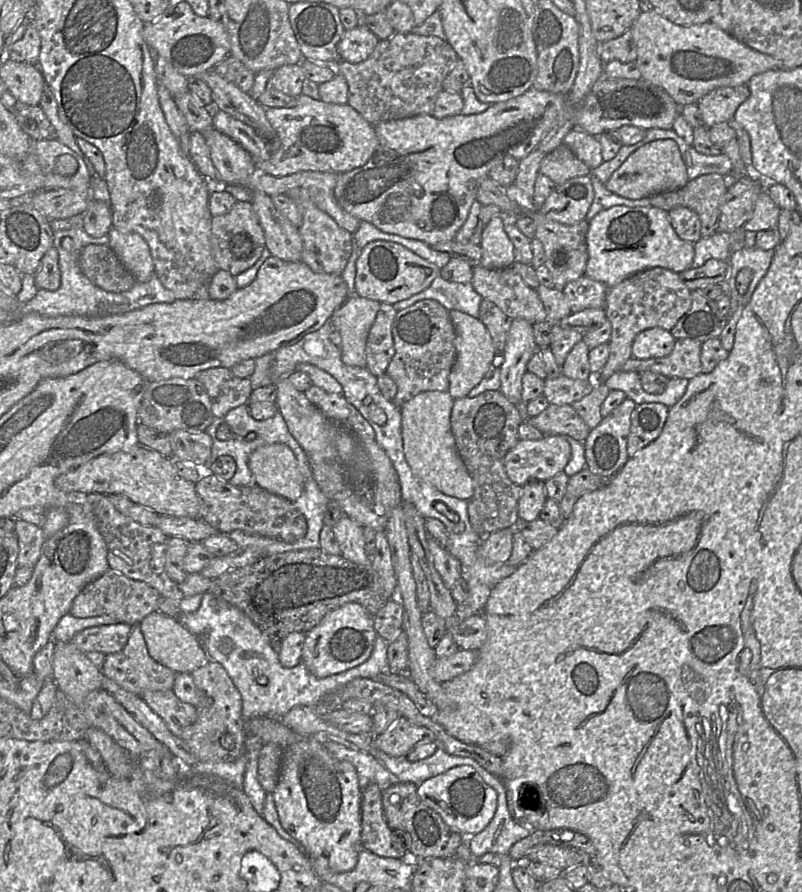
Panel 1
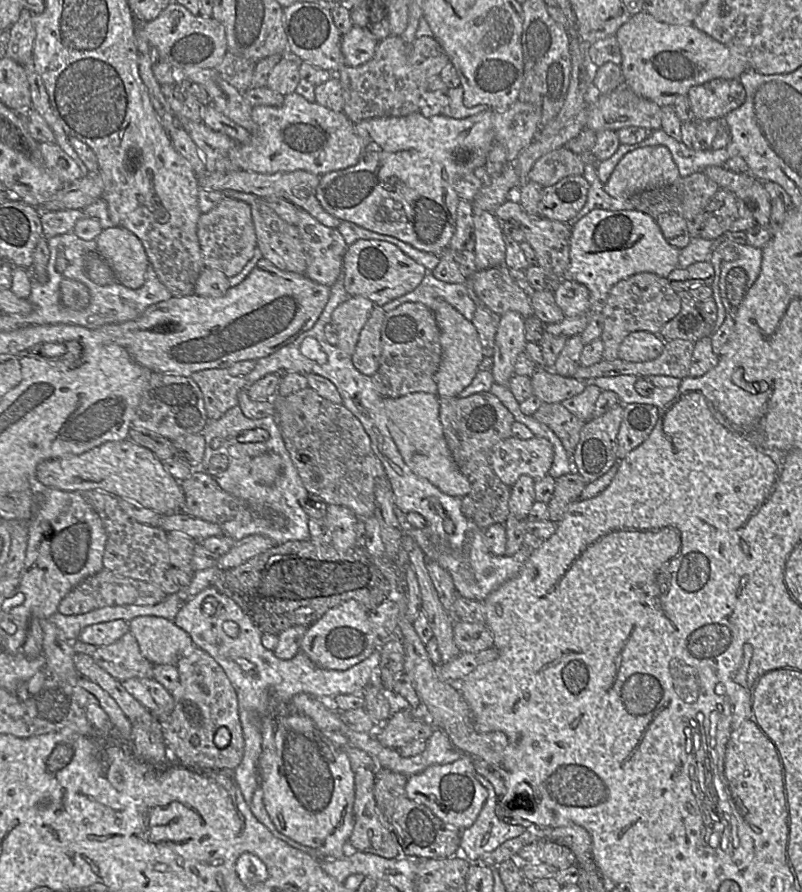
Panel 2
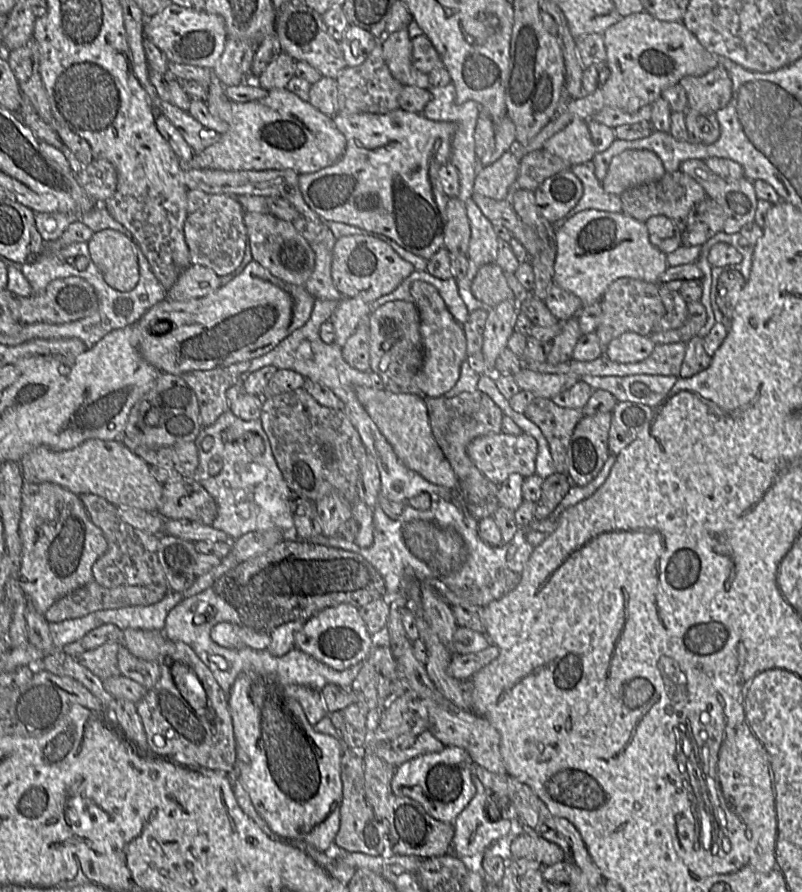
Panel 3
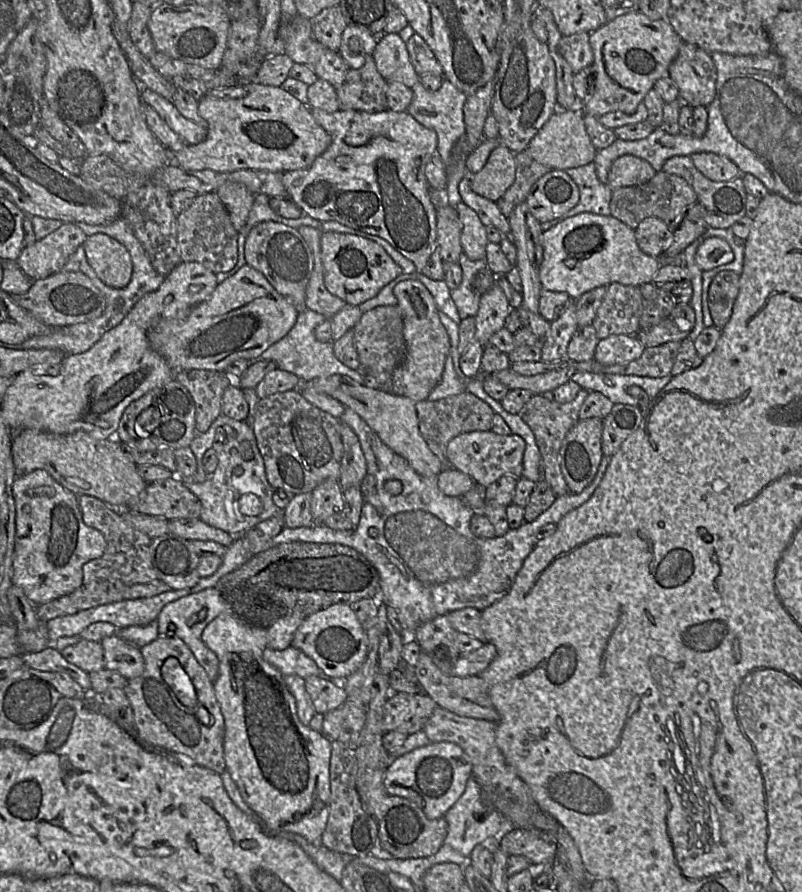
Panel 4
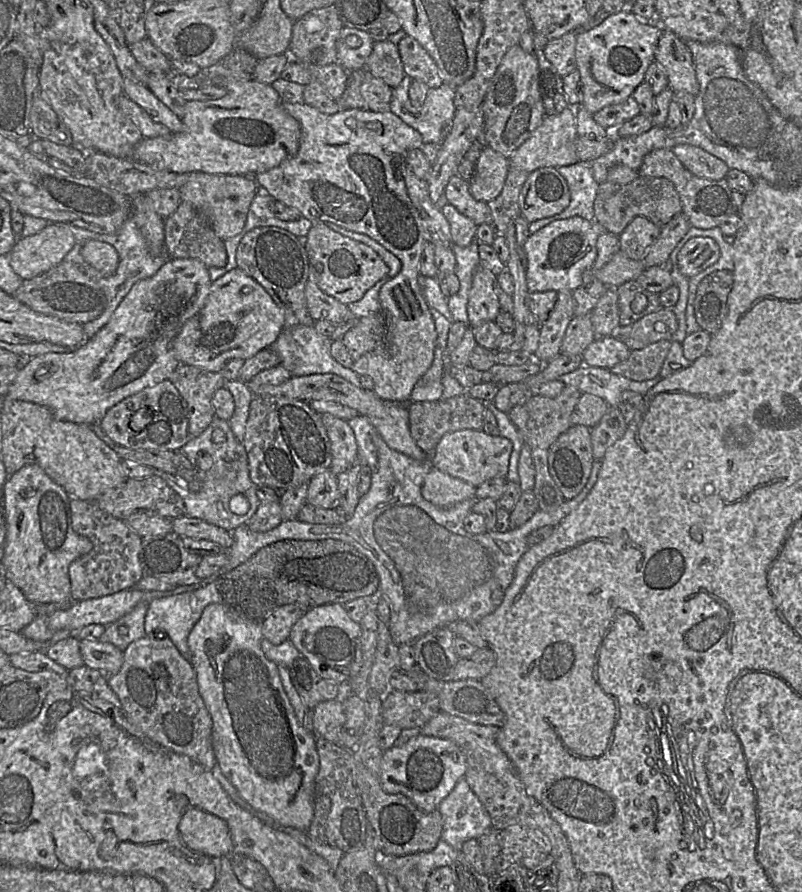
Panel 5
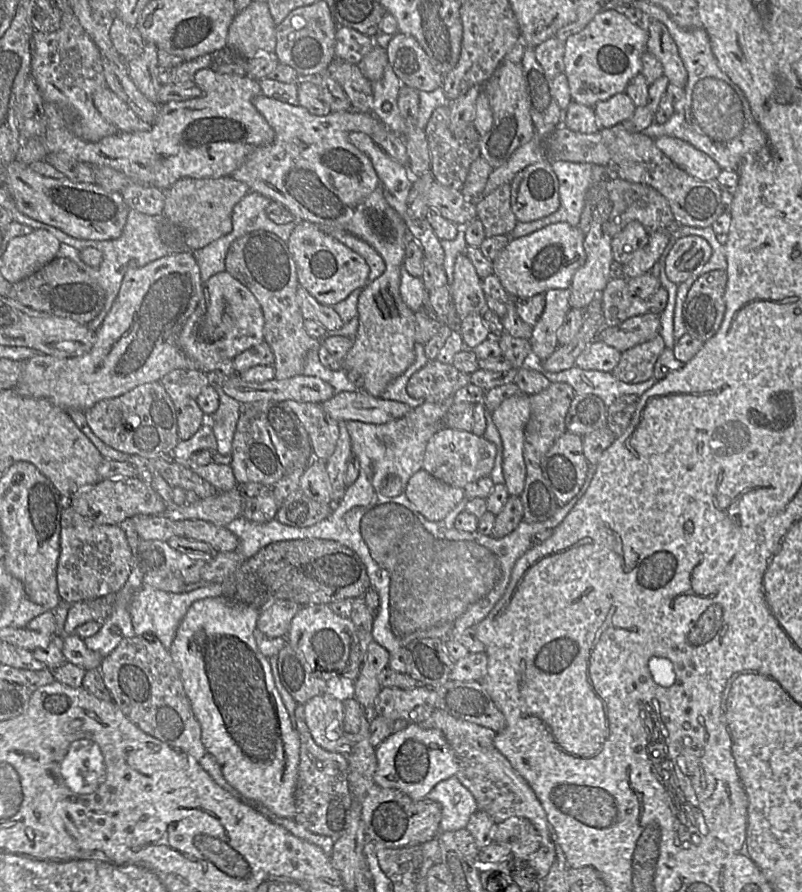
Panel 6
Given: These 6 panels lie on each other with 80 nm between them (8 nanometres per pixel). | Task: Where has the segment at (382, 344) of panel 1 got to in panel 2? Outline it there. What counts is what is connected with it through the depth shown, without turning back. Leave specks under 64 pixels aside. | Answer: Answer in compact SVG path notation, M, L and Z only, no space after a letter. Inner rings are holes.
M375 305L367 322L360 332L355 352L351 357L353 365L362 373L374 376L379 372L381 356L381 328L386 311Z

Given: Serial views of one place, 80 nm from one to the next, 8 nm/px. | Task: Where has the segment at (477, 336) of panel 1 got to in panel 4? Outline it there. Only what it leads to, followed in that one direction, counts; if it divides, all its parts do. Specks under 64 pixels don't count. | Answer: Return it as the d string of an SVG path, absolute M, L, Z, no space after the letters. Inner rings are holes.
M415 279L400 281L394 286L394 294L403 315L407 353L404 362L393 373L389 392L420 402L426 400L441 381L452 345L440 321L435 300L424 284Z

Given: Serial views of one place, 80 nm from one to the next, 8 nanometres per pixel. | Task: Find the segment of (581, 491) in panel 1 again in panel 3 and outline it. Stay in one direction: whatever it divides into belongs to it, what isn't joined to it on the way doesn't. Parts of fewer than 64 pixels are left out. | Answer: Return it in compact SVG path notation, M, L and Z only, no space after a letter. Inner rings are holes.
M554 473L544 479L541 495L536 502L535 520L548 518L574 486L566 473Z

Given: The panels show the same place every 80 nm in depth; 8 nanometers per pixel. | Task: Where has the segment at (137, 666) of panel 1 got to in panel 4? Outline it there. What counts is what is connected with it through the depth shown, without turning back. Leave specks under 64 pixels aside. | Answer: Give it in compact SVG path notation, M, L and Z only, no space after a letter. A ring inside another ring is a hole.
M80 639L60 651L70 663L88 673L105 669L104 650L100 642Z

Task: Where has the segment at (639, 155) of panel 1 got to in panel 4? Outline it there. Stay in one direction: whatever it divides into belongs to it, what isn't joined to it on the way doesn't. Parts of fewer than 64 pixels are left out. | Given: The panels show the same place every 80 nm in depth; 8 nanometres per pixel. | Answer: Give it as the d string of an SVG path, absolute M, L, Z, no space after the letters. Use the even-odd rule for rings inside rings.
M625 154L613 161L606 184L611 189L633 186L647 182L657 171L646 160Z

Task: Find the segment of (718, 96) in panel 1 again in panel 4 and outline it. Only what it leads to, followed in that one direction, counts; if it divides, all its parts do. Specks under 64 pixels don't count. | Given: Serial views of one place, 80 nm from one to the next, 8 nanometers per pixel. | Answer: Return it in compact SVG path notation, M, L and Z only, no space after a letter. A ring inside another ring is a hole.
M683 42L677 56L668 67L681 101L691 107L707 107L716 92L717 71L710 53Z

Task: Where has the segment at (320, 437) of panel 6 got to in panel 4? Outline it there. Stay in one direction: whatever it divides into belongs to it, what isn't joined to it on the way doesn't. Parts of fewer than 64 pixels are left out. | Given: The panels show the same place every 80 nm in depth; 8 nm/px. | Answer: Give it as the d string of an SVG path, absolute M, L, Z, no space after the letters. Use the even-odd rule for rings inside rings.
M346 424L341 426L341 438L344 451L341 460L340 477L336 481L342 489L360 487L363 479L368 474L360 442L353 430Z

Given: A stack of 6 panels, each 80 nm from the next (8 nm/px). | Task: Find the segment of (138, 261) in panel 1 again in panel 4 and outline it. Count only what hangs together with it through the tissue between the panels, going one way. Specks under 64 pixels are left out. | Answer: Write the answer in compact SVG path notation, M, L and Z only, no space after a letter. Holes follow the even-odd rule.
M104 233L87 236L83 242L88 264L106 285L123 288L131 280L132 260L128 250Z

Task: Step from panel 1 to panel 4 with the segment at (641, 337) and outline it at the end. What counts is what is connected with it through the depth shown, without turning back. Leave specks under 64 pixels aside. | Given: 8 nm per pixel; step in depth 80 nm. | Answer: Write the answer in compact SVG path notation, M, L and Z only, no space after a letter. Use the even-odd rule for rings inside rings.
M611 335L598 341L594 360L603 365L626 364L638 359L645 348L636 335Z

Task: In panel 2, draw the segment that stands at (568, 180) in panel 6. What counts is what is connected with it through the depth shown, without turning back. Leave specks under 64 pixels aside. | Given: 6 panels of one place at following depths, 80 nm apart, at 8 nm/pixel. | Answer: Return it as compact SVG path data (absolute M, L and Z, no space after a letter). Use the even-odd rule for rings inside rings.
M585 164L582 176L589 184L587 200L583 208L579 211L574 219L568 222L568 224L574 224L576 221L594 209L633 210L634 204L629 201L629 199L613 197L604 190L604 184L597 176L595 164Z

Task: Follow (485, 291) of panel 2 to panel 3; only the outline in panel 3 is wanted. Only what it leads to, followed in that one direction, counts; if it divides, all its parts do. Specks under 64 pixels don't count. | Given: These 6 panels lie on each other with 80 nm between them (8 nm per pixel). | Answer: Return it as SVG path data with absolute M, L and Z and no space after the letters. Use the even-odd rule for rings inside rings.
M495 262L485 264L478 270L472 281L471 291L487 308L503 301L515 301L506 273Z

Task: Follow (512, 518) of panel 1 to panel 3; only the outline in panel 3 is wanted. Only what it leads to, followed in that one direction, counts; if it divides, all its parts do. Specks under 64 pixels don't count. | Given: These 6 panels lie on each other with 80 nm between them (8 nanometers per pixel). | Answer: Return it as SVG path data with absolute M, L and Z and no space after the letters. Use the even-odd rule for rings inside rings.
M478 390L473 392L464 392L451 398L443 396L434 398L426 397L425 404L429 415L433 436L440 446L445 458L449 462L451 468L458 477L459 488L457 491L460 493L463 504L470 515L477 521L492 517L500 506L499 500L497 498L499 485L487 479L474 465L467 454L467 446L477 437L501 433L502 419L504 417L502 410L487 394Z

